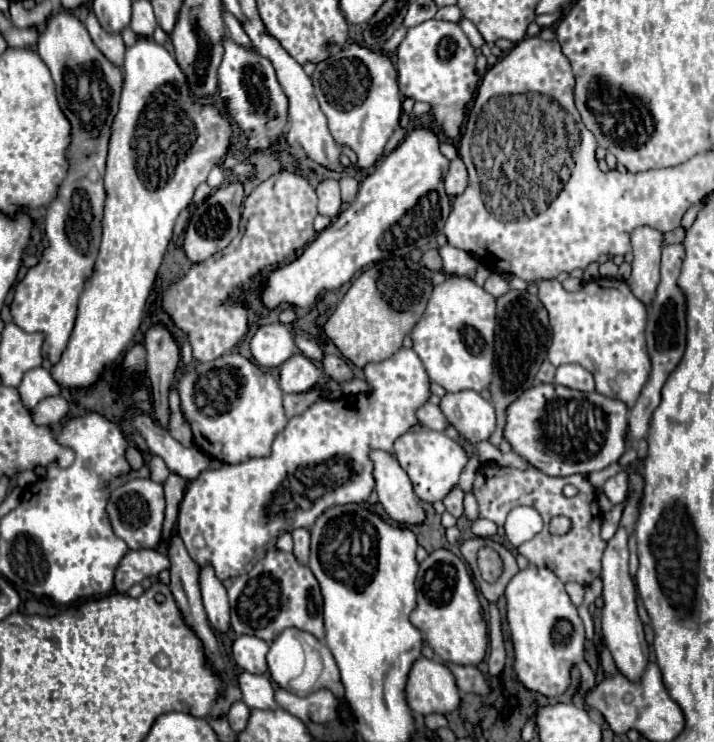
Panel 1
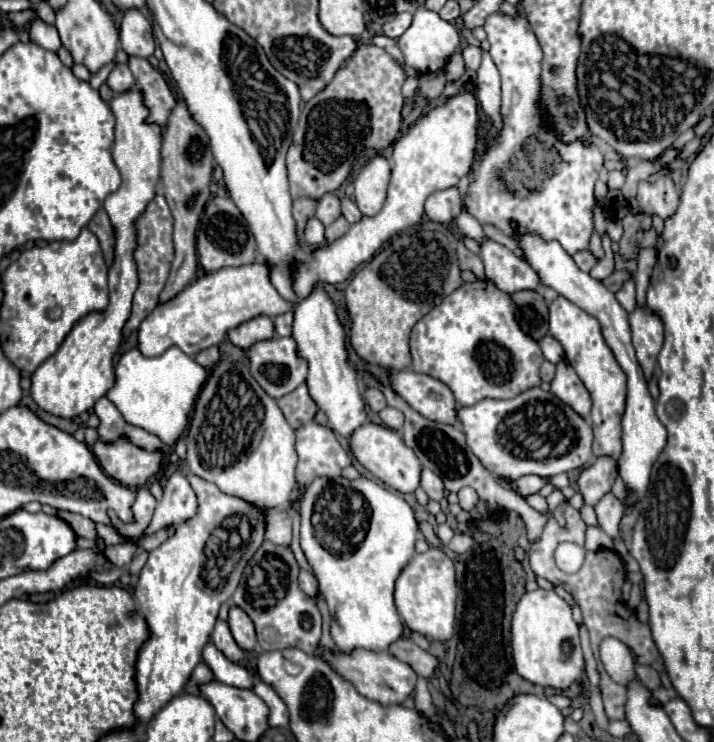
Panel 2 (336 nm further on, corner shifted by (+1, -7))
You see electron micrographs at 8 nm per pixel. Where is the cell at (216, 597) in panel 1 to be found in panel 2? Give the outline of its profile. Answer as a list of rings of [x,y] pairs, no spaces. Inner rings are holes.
[[[217,620],[215,630],[213,630],[213,634],[211,634],[211,642],[213,642],[215,648],[221,650],[229,660],[239,662],[239,660],[243,658],[243,650],[235,644],[227,620]]]

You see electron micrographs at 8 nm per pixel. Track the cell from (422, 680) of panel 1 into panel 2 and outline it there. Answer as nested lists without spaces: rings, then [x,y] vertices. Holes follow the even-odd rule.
[[[321,646],[317,648],[317,652],[345,678],[349,680],[359,694],[363,694],[369,700],[375,700],[379,704],[403,704],[413,692],[415,692],[415,682],[417,682],[417,674],[413,672],[413,668],[409,668],[409,664],[397,660],[395,656],[389,656],[389,652],[369,652],[363,648],[353,650],[351,654],[329,654],[325,652]]]

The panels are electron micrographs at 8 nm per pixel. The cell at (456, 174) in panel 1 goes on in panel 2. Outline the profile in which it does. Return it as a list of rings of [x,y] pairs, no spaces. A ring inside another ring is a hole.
[[[455,186],[433,192],[425,202],[425,214],[439,224],[449,224],[453,218],[459,216],[459,212],[461,212],[461,196]]]

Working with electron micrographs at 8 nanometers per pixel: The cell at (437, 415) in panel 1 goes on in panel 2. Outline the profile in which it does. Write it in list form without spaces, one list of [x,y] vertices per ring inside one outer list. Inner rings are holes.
[[[383,408],[381,412],[379,412],[379,416],[381,416],[381,420],[383,420],[383,424],[387,426],[387,428],[391,428],[391,430],[399,430],[401,426],[403,426],[403,412],[399,412],[399,410],[395,410],[395,408]]]

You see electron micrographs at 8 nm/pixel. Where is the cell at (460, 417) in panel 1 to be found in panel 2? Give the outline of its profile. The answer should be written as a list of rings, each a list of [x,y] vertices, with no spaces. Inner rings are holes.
[[[401,370],[391,376],[393,390],[419,414],[441,424],[459,424],[453,392],[441,382],[425,374]]]

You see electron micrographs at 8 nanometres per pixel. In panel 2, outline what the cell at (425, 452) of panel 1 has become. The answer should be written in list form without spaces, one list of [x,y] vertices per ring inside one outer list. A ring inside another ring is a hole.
[[[363,424],[359,430],[353,432],[351,436],[351,450],[355,454],[355,458],[379,480],[383,480],[389,488],[409,494],[415,492],[421,486],[421,462],[417,460],[415,452],[405,446],[405,442],[401,440],[399,432],[393,432],[391,428],[385,426],[377,426],[377,424]]]

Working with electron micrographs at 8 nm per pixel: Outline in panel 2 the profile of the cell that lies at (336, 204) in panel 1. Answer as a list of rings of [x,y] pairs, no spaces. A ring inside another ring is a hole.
[[[329,192],[325,194],[319,202],[317,202],[317,214],[315,214],[325,226],[329,226],[335,218],[341,216],[341,208],[339,208],[339,196]]]

